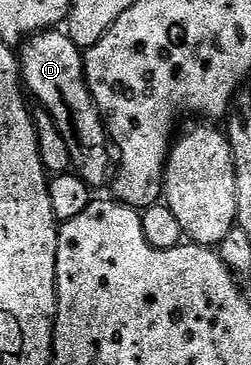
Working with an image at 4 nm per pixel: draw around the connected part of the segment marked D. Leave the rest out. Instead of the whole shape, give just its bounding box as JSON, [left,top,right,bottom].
[19,30,111,186]

